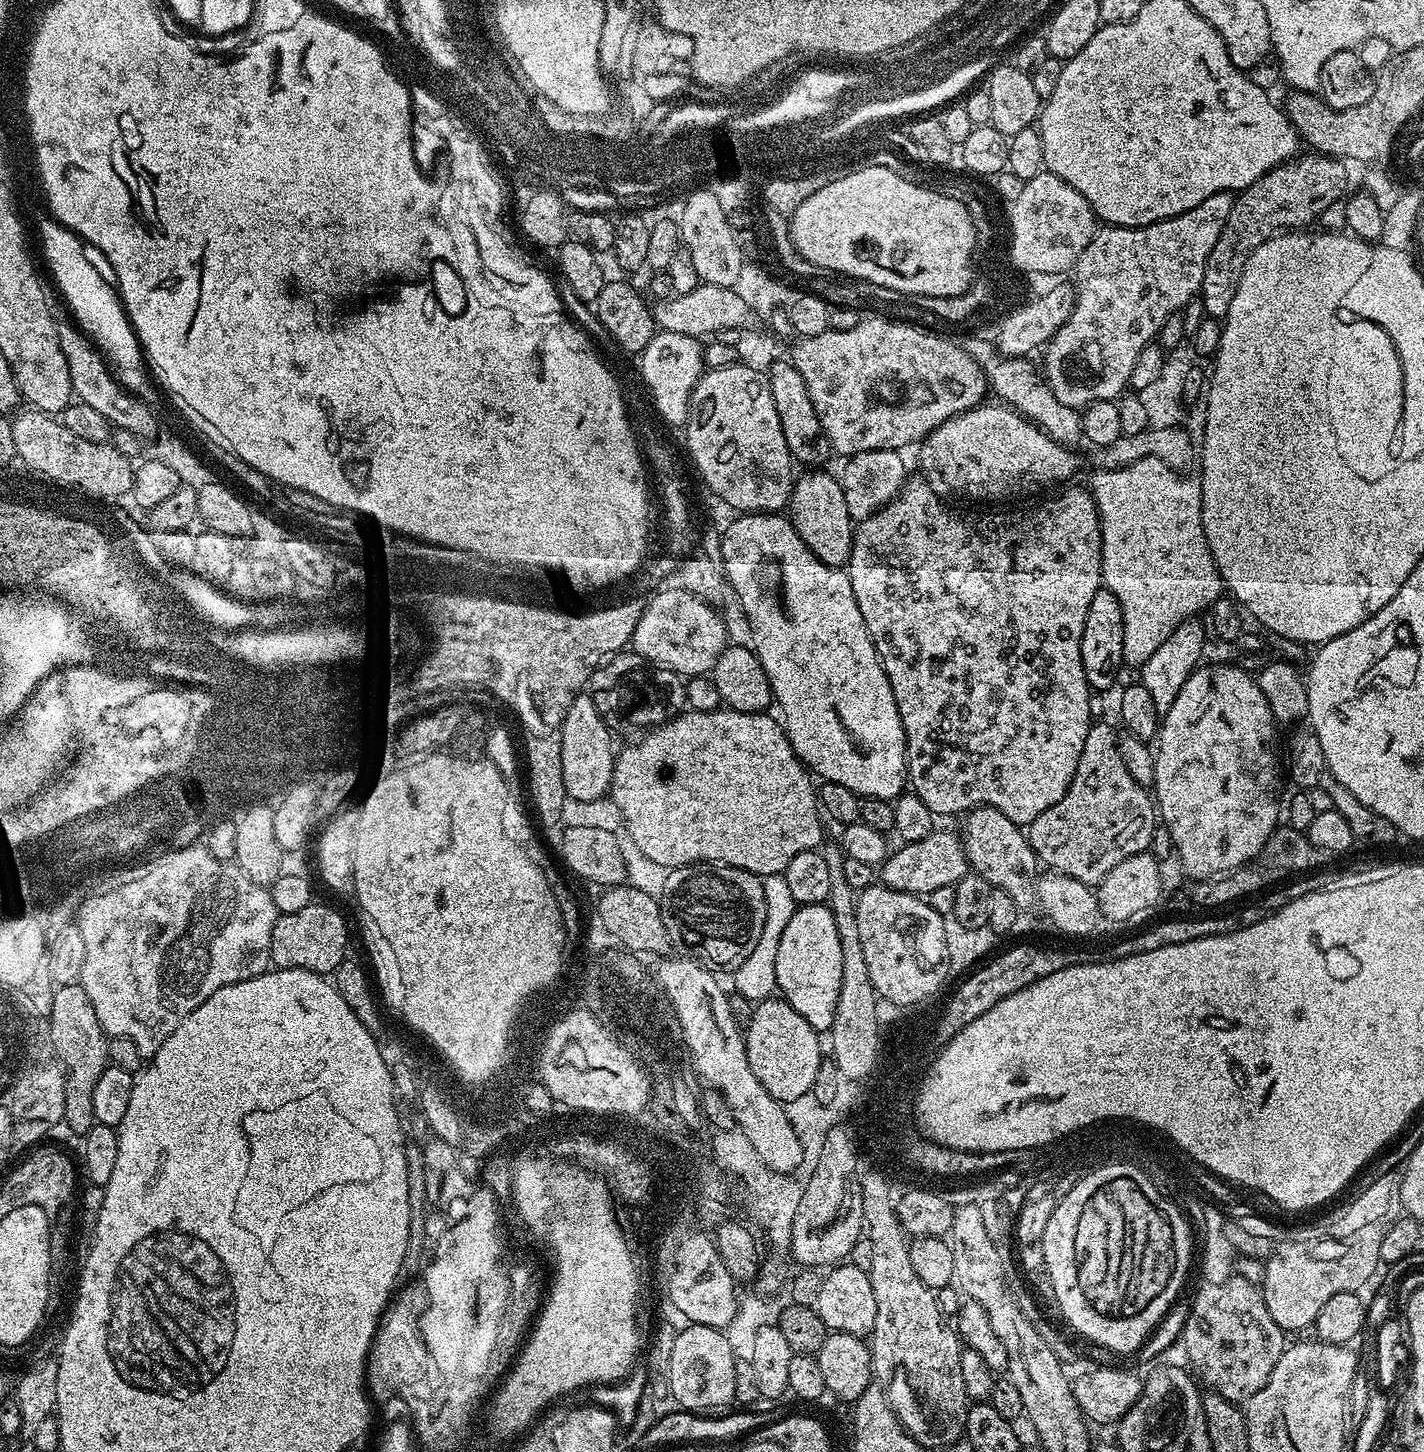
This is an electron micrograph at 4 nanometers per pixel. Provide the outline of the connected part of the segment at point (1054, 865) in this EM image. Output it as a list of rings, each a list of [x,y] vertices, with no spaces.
[[[1096,722],[1089,727],[1086,734],[1086,746],[1082,746],[1082,758],[1078,758],[1078,766],[1074,770],[1074,778],[1070,782],[1066,794],[1062,794],[1062,798],[1058,802],[1054,802],[1054,806],[1050,806],[1050,810],[1038,814],[1038,818],[1034,818],[1031,824],[1027,825],[1026,835],[1028,837],[1028,845],[1032,847],[1032,852],[1036,855],[1037,861],[1045,869],[1060,872],[1064,876],[1069,876],[1089,886],[1098,886],[1106,878],[1106,874],[1110,874],[1110,870],[1114,870],[1114,866],[1118,866],[1118,862],[1126,862],[1126,858],[1130,858],[1134,854],[1149,851],[1153,847],[1151,845],[1152,835],[1155,834],[1156,828],[1158,832],[1158,813],[1153,797],[1150,795],[1149,789],[1138,786],[1138,782],[1134,782],[1134,778],[1130,778],[1130,770],[1126,770],[1126,762],[1122,762],[1118,732],[1115,732],[1108,724]]]

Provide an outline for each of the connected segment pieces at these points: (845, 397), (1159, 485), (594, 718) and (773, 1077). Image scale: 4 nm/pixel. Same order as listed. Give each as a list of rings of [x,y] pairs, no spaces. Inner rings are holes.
[[[879,315],[869,320],[862,318],[850,330],[829,330],[797,339],[790,355],[790,362],[802,374],[802,382],[806,382],[814,410],[818,410],[831,451],[841,452],[844,458],[866,450],[904,450],[907,444],[924,440],[948,419],[983,405],[984,395],[987,397],[990,392],[988,377],[959,343],[904,324],[908,322],[903,319]]]
[[[1154,456],[1142,458],[1125,468],[1094,472],[1090,491],[1100,515],[1100,575],[1103,587],[1111,590],[1114,598],[1118,598],[1118,606],[1122,606],[1122,654],[1125,665],[1136,670],[1148,661],[1158,646],[1162,646],[1162,642],[1166,642],[1166,638],[1176,633],[1182,621],[1199,617],[1199,612],[1207,613],[1221,599],[1225,586],[1202,530],[1202,498],[1195,479],[1187,480],[1187,475],[1171,469]]]
[[[581,694],[570,702],[566,718],[558,733],[560,745],[560,782],[562,792],[580,804],[592,804],[609,795],[612,775],[616,765],[616,752],[612,748],[612,736],[608,733],[608,724],[600,717],[594,701],[588,694]]]
[[[769,998],[759,1001],[753,1008],[756,1009],[753,1010],[752,1017],[748,1020],[748,1028],[746,1024],[746,1031],[743,1033],[750,1070],[754,1070],[758,1082],[762,1082],[762,1086],[775,1100],[787,1102],[801,1097],[802,1094],[806,1094],[818,1084],[816,1076],[819,1077],[821,1075],[821,1037],[812,1029],[810,1022],[806,1022],[806,1018],[802,1018],[802,1014],[798,1014],[798,1010],[794,1010],[782,998]]]

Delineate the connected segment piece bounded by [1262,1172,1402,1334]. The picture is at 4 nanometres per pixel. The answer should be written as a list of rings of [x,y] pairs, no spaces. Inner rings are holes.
[[[1384,1172],[1377,1175],[1372,1182],[1376,1186],[1376,1196],[1380,1196],[1381,1209],[1378,1210],[1380,1219],[1371,1223],[1370,1226],[1363,1226],[1362,1230],[1350,1235],[1350,1237],[1338,1237],[1336,1239],[1321,1238],[1322,1240],[1288,1240],[1285,1244],[1277,1243],[1272,1253],[1264,1260],[1265,1282],[1262,1285],[1266,1310],[1270,1310],[1270,1318],[1278,1322],[1278,1326],[1286,1334],[1300,1332],[1303,1328],[1311,1329],[1318,1318],[1318,1310],[1334,1298],[1334,1294],[1346,1294],[1347,1292],[1359,1293],[1360,1287],[1375,1274],[1376,1268],[1381,1267],[1380,1247],[1382,1238],[1392,1228],[1395,1220],[1400,1219],[1402,1207],[1400,1204],[1400,1181],[1397,1173]]]

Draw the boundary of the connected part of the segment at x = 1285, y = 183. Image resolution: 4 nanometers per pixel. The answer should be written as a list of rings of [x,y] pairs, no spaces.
[[[1319,154],[1304,155],[1297,155],[1285,164],[1271,168],[1266,174],[1262,174],[1262,178],[1255,180],[1250,187],[1245,188],[1233,199],[1230,218],[1226,218],[1226,226],[1222,226],[1222,234],[1218,234],[1218,242],[1214,242],[1214,250],[1210,250],[1210,258],[1202,274],[1202,286],[1198,297],[1204,303],[1205,317],[1223,318],[1227,314],[1230,310],[1230,298],[1234,298],[1234,290],[1242,278],[1242,270],[1250,254],[1254,254],[1254,250],[1258,250],[1262,242],[1285,230],[1303,229],[1311,225],[1308,224],[1311,220],[1319,221],[1323,211],[1334,202],[1338,202],[1338,194],[1342,194],[1349,187],[1348,172],[1339,159]]]

